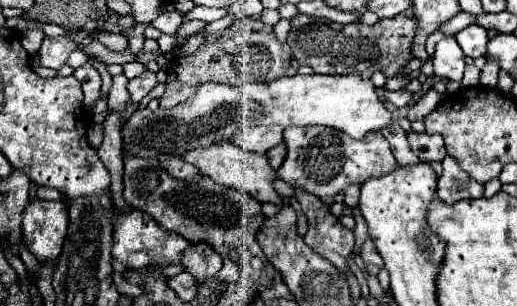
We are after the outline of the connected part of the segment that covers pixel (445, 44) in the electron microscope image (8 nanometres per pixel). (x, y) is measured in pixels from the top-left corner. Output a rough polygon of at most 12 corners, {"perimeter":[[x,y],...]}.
{"perimeter":[[453,36],[437,44],[435,76],[459,82],[465,54]]}

